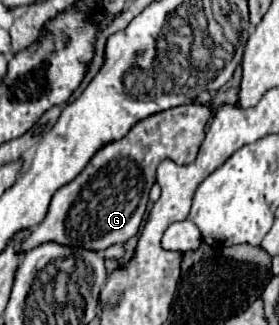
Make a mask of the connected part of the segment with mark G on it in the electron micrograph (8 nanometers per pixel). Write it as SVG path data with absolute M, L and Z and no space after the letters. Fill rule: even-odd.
M179 105L139 121L123 139L105 145L71 183L57 189L47 217L21 241L19 253L27 253L43 243L103 253L109 245L129 241L143 223L157 165L163 159L173 159L177 165L193 163L205 139L209 117L211 109L207 105Z

